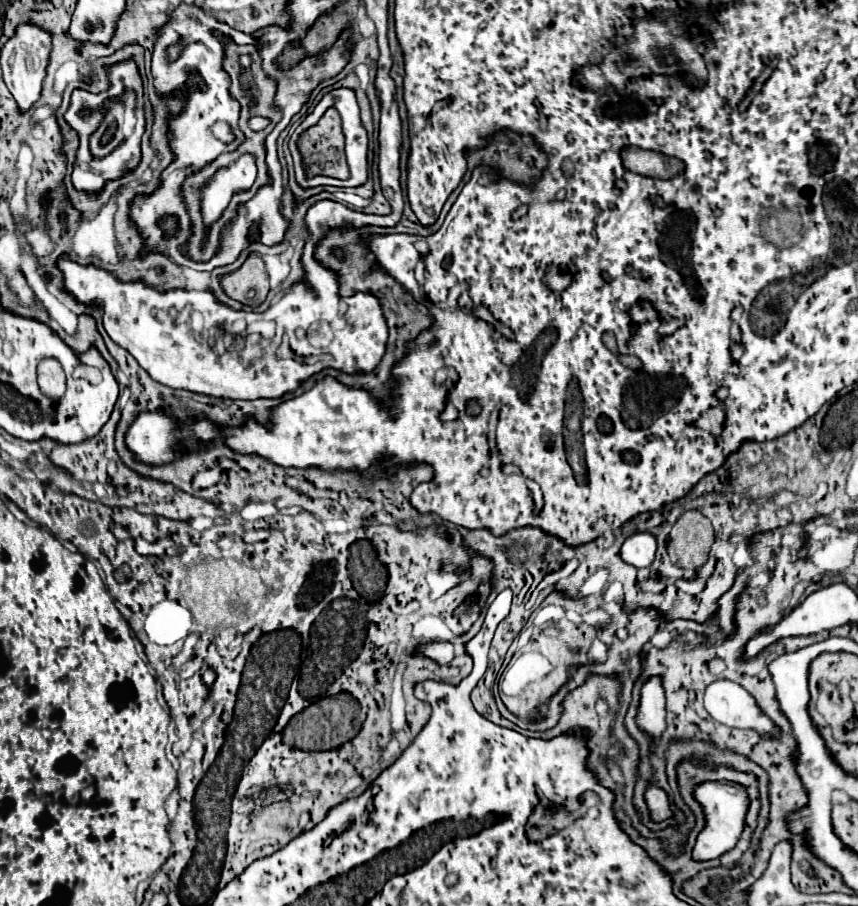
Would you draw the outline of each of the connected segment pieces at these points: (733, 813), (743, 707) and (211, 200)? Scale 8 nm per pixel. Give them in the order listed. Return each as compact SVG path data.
M706 782L702 786L696 788L694 792L696 800L702 804L704 814L706 814L706 828L700 832L694 852L692 856L696 860L710 860L710 858L718 858L720 854L728 852L730 848L736 846L742 826L744 826L744 816L748 810L748 798L746 798L746 790L738 784L730 784L730 782Z
M712 682L704 694L704 708L716 722L730 728L752 728L762 736L776 734L774 724L762 714L754 698L736 682Z
M246 152L230 166L218 168L216 174L202 186L200 212L206 228L210 228L212 222L216 222L224 214L234 194L252 188L254 172L256 172L256 156Z

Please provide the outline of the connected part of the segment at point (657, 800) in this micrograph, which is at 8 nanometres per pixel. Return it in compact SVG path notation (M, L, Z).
M650 782L648 790L644 792L644 800L648 804L652 822L664 822L664 820L670 820L674 816L666 790L656 786L656 782Z

